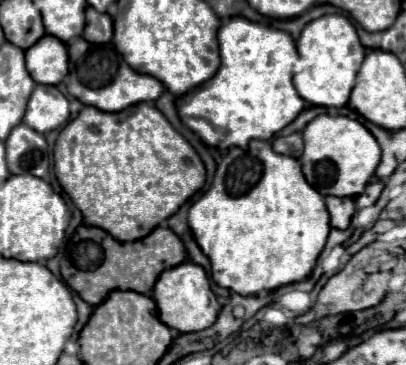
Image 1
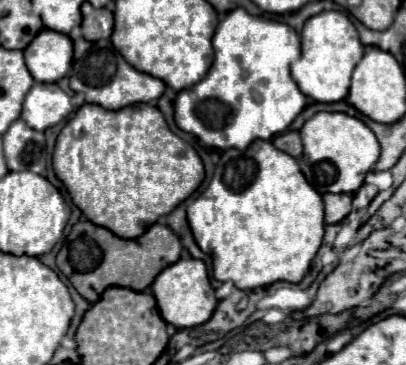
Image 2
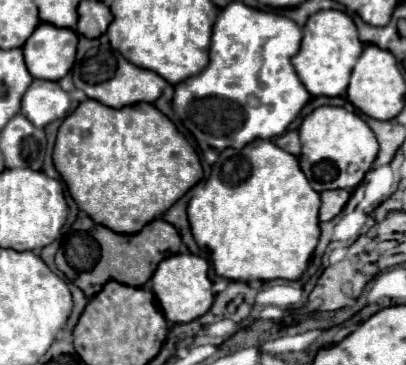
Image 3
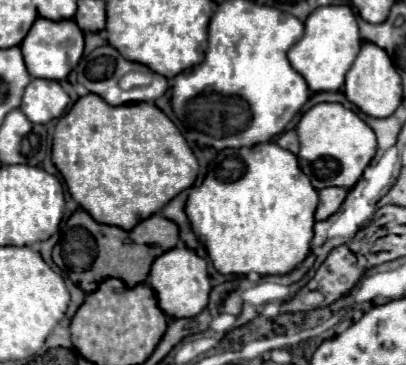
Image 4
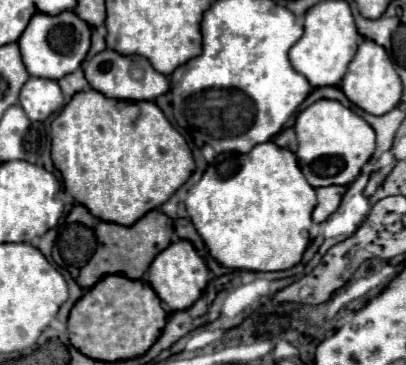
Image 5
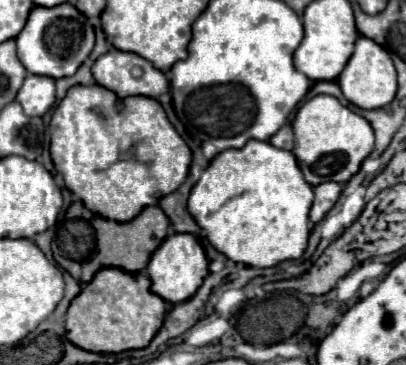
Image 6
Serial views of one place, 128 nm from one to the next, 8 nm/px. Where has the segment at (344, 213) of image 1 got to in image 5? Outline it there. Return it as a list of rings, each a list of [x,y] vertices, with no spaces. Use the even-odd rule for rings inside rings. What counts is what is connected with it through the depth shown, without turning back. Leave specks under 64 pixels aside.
[[[324,186],[324,188],[318,188],[316,190],[316,196],[318,196],[318,204],[312,212],[312,220],[318,224],[318,222],[324,222],[340,204],[340,198],[342,194],[346,192],[344,186]]]

